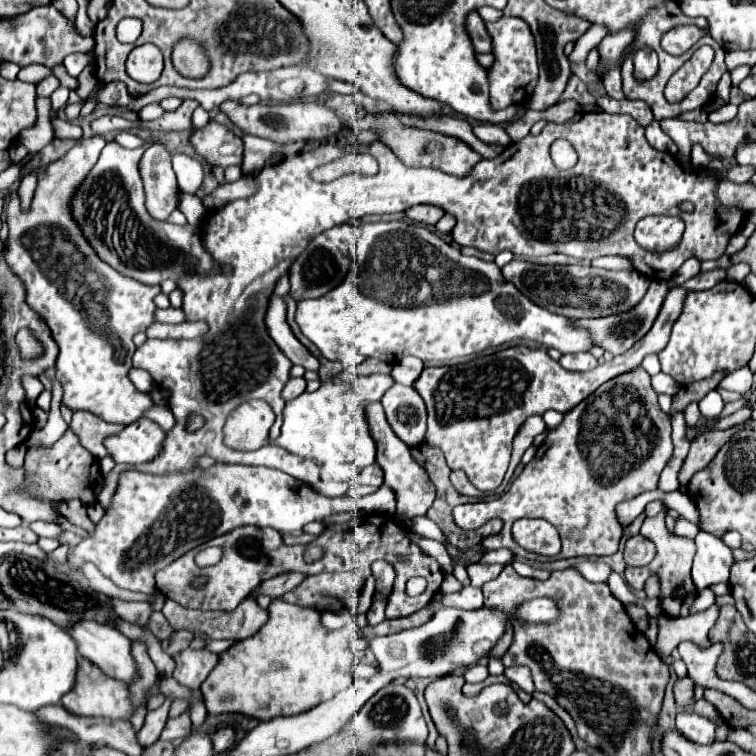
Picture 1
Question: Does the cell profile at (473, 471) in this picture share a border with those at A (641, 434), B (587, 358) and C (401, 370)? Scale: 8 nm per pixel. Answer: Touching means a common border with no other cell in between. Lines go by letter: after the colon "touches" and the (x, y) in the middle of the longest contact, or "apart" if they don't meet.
A: touches (601, 385)
B: touches (575, 371)
C: touches (418, 377)

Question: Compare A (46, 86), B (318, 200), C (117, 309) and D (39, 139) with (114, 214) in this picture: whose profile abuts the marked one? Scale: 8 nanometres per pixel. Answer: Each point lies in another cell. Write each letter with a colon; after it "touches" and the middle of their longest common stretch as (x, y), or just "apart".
A: apart
B: touches (210, 255)
C: touches (86, 238)
D: apart

